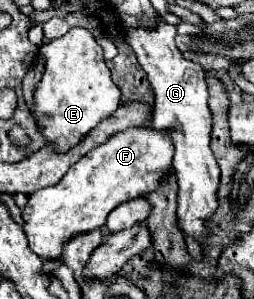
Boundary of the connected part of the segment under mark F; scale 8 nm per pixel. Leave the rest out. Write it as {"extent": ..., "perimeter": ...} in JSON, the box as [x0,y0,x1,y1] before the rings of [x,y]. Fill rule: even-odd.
{"extent":[21,126,173,260],"perimeter":[[[135,126],[121,134],[113,134],[107,142],[99,144],[73,164],[57,186],[43,188],[29,196],[21,216],[25,220],[23,230],[29,238],[31,250],[43,260],[59,258],[63,252],[61,246],[67,238],[101,228],[113,208],[155,192],[173,172],[173,150],[171,130]]]}

